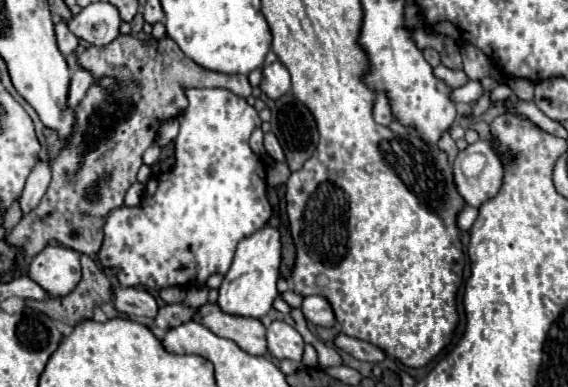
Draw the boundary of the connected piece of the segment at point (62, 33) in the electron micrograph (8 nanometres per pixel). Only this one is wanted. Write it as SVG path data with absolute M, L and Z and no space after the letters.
M58 21L56 23L56 39L58 39L58 49L62 51L62 55L70 55L78 49L78 37L72 35L66 27L66 23Z

